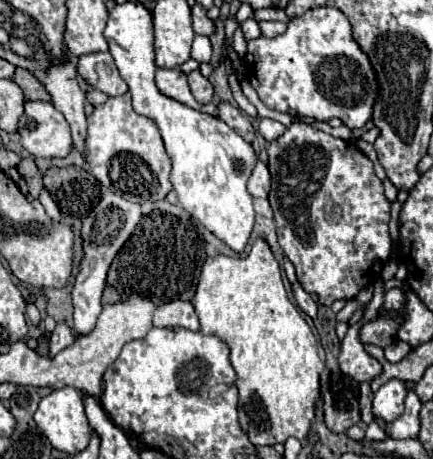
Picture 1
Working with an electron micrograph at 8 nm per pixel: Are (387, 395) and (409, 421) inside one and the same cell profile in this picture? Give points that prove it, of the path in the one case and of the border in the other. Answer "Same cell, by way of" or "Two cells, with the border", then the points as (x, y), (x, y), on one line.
Two cells, with the border (387, 423), (395, 422), (395, 419), (398, 419), (404, 413), (404, 400), (407, 396), (408, 388), (410, 386)

